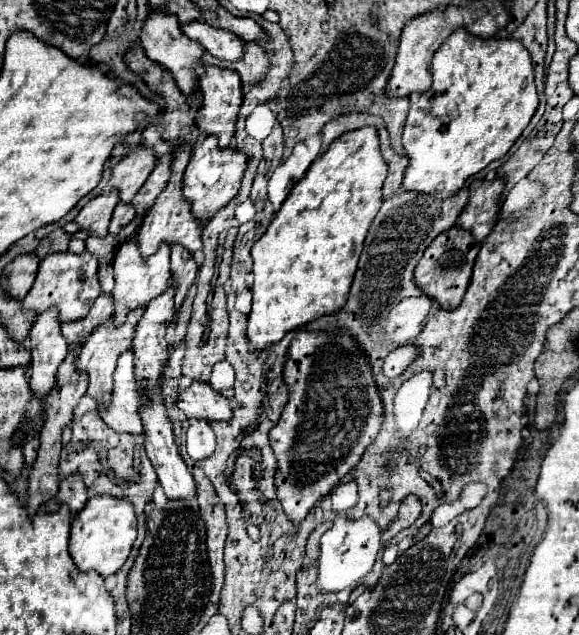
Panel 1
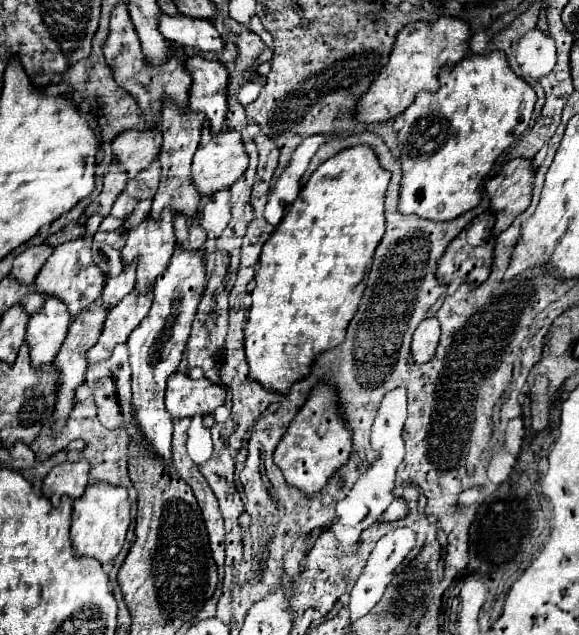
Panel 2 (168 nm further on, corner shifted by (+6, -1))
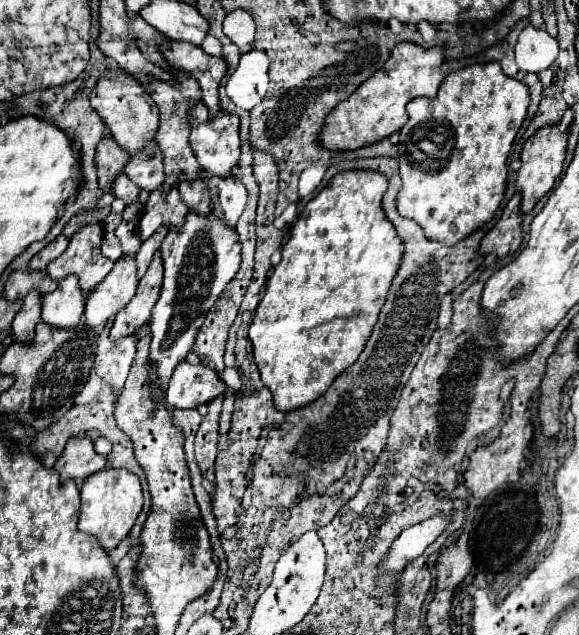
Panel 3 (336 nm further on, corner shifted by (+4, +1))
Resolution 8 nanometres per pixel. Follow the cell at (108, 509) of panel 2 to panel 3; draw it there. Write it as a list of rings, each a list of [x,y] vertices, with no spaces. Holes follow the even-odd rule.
[[[104,468],[102,472],[88,476],[80,488],[80,496],[82,496],[82,508],[80,508],[78,528],[82,532],[94,534],[102,544],[102,548],[106,548],[108,552],[114,550],[118,542],[128,536],[144,504],[138,476],[128,470],[116,470],[116,468]]]

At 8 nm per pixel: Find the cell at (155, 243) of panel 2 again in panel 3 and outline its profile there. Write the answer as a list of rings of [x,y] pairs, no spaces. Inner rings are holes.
[[[176,186],[166,196],[164,196],[162,188],[156,188],[154,192],[150,192],[144,214],[140,218],[140,238],[146,240],[162,224],[180,228],[186,214],[188,214],[188,206],[184,204],[184,200],[180,200],[180,194],[178,194]]]

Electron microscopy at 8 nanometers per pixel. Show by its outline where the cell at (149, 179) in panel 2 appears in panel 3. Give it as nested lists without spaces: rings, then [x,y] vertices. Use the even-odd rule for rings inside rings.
[[[152,140],[142,148],[142,152],[136,152],[130,156],[128,164],[124,166],[124,174],[144,190],[156,190],[164,183],[163,156],[158,144]]]

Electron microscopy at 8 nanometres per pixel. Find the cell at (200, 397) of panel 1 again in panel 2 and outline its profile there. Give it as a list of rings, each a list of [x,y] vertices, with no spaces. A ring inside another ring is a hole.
[[[172,374],[166,388],[166,410],[174,418],[212,414],[224,404],[226,392],[220,384],[212,384],[206,378],[192,380],[186,374]]]

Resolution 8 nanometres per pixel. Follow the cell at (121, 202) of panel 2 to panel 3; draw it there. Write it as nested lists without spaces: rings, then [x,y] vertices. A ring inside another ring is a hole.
[[[120,172],[120,174],[114,178],[112,190],[114,190],[114,196],[120,198],[120,200],[124,200],[126,204],[138,200],[138,194],[140,194],[140,190],[132,184],[132,180],[130,180],[124,172]]]

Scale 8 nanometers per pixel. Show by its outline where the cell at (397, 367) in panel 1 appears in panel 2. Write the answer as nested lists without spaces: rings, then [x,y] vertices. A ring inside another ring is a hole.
[[[424,318],[414,332],[410,344],[410,358],[414,364],[426,364],[434,356],[440,340],[440,324],[436,318]]]

